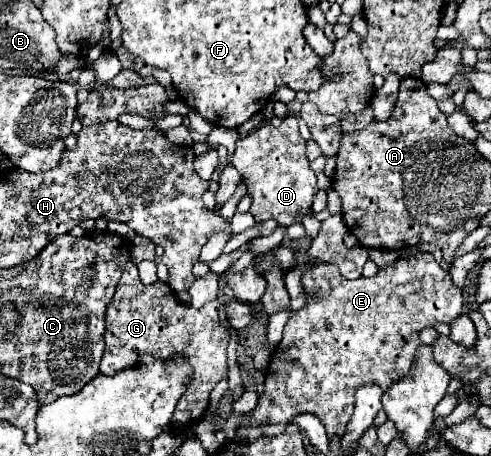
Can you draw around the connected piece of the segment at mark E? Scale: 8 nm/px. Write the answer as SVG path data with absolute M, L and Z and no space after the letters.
M418 245L416 248L431 255L414 255L394 261L394 281L370 281L370 277L350 281L330 263L318 263L308 269L314 273L302 275L304 291L308 291L308 303L296 311L284 327L284 337L266 369L264 391L258 405L242 417L242 423L238 423L240 427L258 425L264 437L274 437L290 425L292 417L300 413L316 413L328 435L342 435L354 413L354 395L362 385L374 383L386 391L410 371L414 353L420 345L420 331L424 327L434 327L434 323L452 323L462 313L464 305L462 291L450 283L448 271L438 265L442 261L440 248L435 245Z

